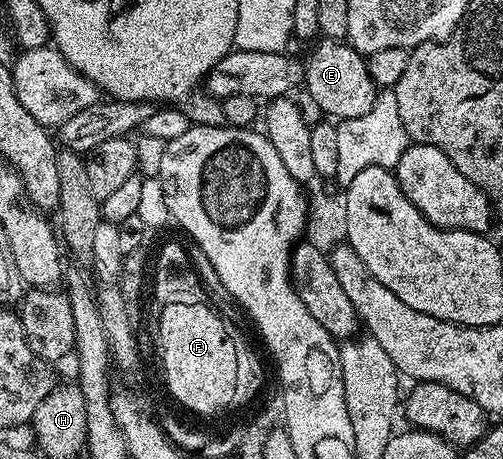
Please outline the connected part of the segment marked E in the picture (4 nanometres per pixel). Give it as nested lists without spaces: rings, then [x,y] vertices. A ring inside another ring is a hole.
[[[320,40],[303,61],[303,89],[308,89],[310,102],[318,106],[321,115],[332,120],[343,120],[362,116],[374,108],[378,88],[368,71],[365,55],[359,54],[347,41]]]

